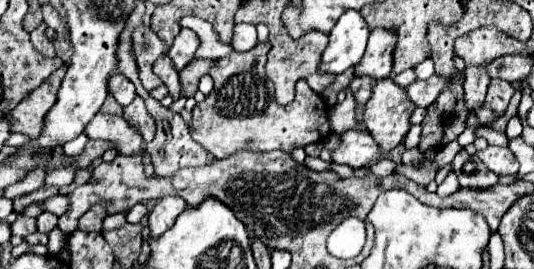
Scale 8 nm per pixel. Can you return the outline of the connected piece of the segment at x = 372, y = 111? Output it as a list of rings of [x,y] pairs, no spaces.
[[[391,78],[377,82],[373,94],[363,110],[363,124],[377,142],[381,156],[389,154],[397,144],[403,142],[409,130],[409,116],[415,106],[405,98],[405,90],[399,88]]]

